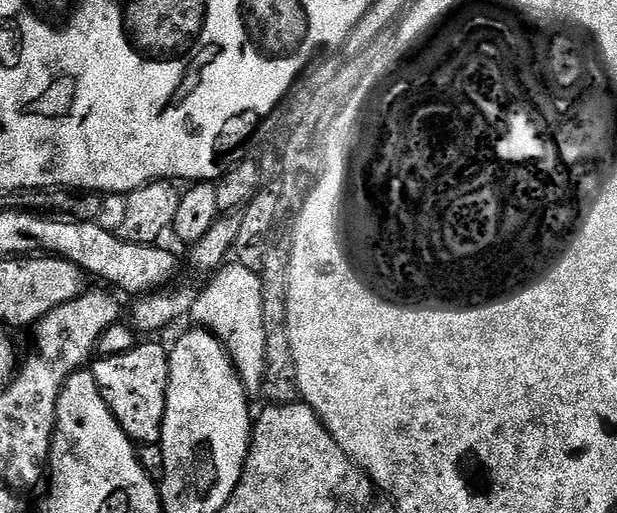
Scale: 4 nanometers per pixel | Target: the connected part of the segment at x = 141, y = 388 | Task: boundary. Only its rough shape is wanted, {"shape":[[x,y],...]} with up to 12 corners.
{"shape":[[152,341],[90,366],[136,444],[159,443],[168,350]]}

